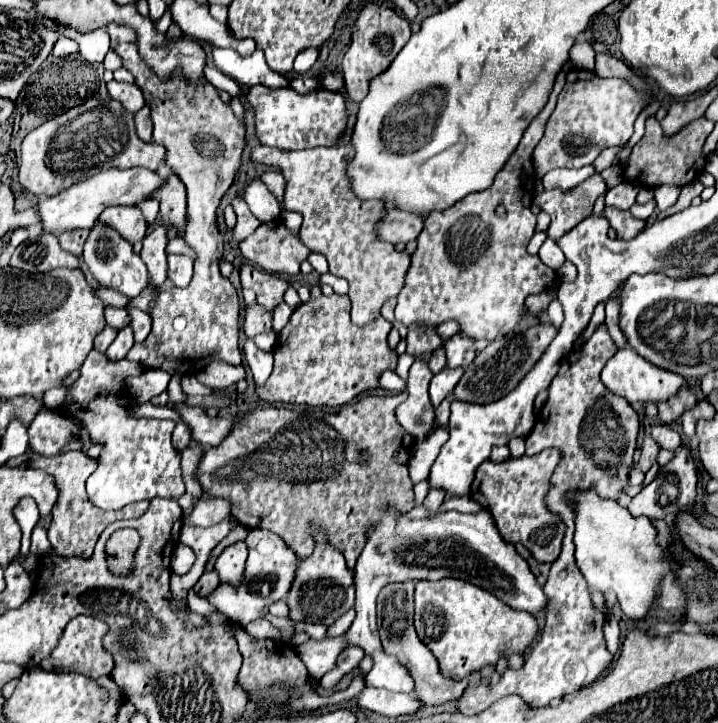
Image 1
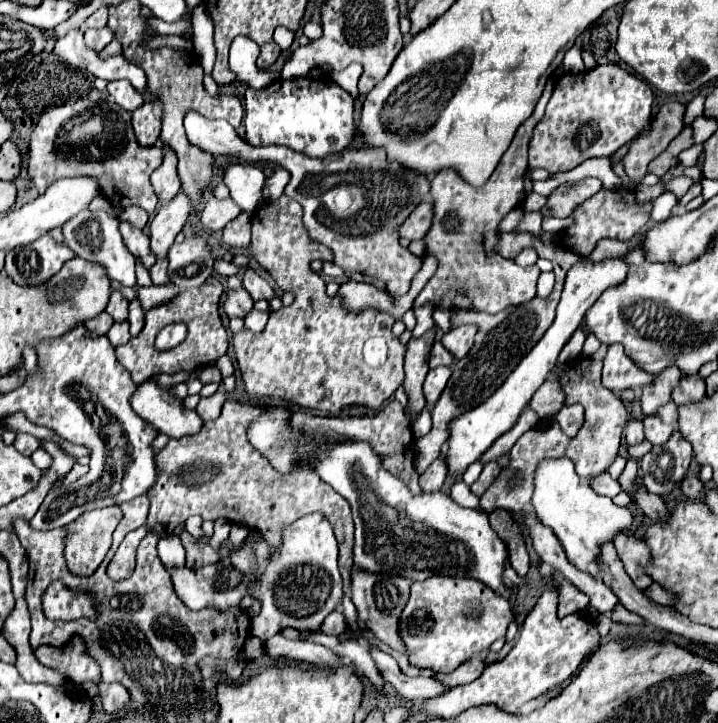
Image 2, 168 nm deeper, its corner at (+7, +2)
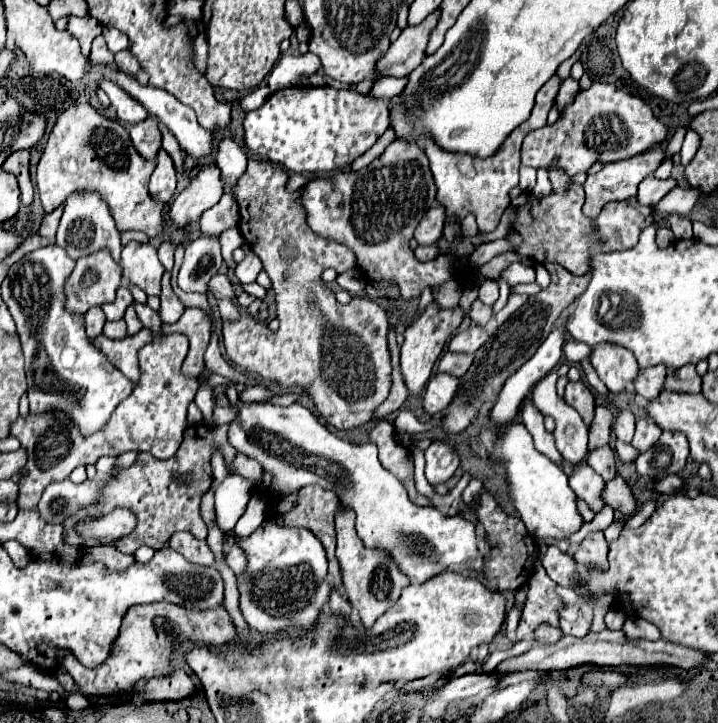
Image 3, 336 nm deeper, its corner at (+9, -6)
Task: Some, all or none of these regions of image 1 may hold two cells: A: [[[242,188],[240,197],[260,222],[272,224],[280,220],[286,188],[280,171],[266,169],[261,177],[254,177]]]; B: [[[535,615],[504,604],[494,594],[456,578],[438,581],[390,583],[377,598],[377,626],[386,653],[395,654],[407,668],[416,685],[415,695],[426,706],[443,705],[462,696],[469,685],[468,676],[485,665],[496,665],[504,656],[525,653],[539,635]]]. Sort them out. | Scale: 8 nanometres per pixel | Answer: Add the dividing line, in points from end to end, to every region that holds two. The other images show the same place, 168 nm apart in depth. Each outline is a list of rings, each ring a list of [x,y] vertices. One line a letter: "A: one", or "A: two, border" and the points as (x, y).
A: two, border (261, 177), (267, 189), (281, 206)
B: two, border (415, 581), (412, 621), (417, 637), (431, 651), (443, 676), (456, 680), (467, 677)

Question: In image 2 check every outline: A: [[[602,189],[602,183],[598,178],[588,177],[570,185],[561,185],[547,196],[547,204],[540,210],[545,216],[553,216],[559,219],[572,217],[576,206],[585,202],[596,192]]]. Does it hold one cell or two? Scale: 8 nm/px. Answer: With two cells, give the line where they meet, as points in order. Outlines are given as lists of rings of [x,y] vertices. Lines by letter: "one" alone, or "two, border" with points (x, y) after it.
A: one

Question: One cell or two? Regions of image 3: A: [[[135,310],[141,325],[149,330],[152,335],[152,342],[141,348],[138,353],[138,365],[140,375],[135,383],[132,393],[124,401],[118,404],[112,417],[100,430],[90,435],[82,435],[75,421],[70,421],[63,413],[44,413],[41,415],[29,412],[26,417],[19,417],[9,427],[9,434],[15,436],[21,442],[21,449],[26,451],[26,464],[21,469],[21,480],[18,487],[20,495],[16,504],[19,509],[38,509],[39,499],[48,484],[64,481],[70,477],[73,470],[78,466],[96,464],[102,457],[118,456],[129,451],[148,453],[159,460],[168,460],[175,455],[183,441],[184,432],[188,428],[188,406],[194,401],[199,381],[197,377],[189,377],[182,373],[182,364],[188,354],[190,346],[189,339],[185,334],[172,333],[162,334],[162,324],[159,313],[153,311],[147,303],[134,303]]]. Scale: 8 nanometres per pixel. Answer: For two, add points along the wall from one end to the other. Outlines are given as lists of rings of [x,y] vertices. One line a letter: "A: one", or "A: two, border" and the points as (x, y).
A: one

